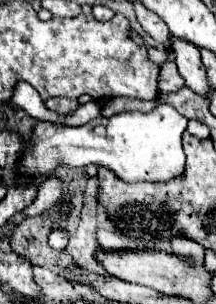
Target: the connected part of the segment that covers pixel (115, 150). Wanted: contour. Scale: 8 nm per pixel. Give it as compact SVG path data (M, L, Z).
M160 104L160 106L156 106L156 110L152 110L148 114L122 112L122 114L110 116L110 118L96 118L78 128L68 128L68 126L60 126L60 124L52 124L52 122L38 122L34 128L34 134L28 140L28 146L22 154L20 170L22 170L22 174L30 174L30 176L36 172L42 176L50 176L62 166L82 168L88 164L98 164L98 166L110 168L118 178L122 178L126 182L168 180L168 178L180 176L184 170L186 156L184 156L180 140L182 140L182 132L186 130L186 124L188 124L188 120L182 114L178 114L170 104Z

